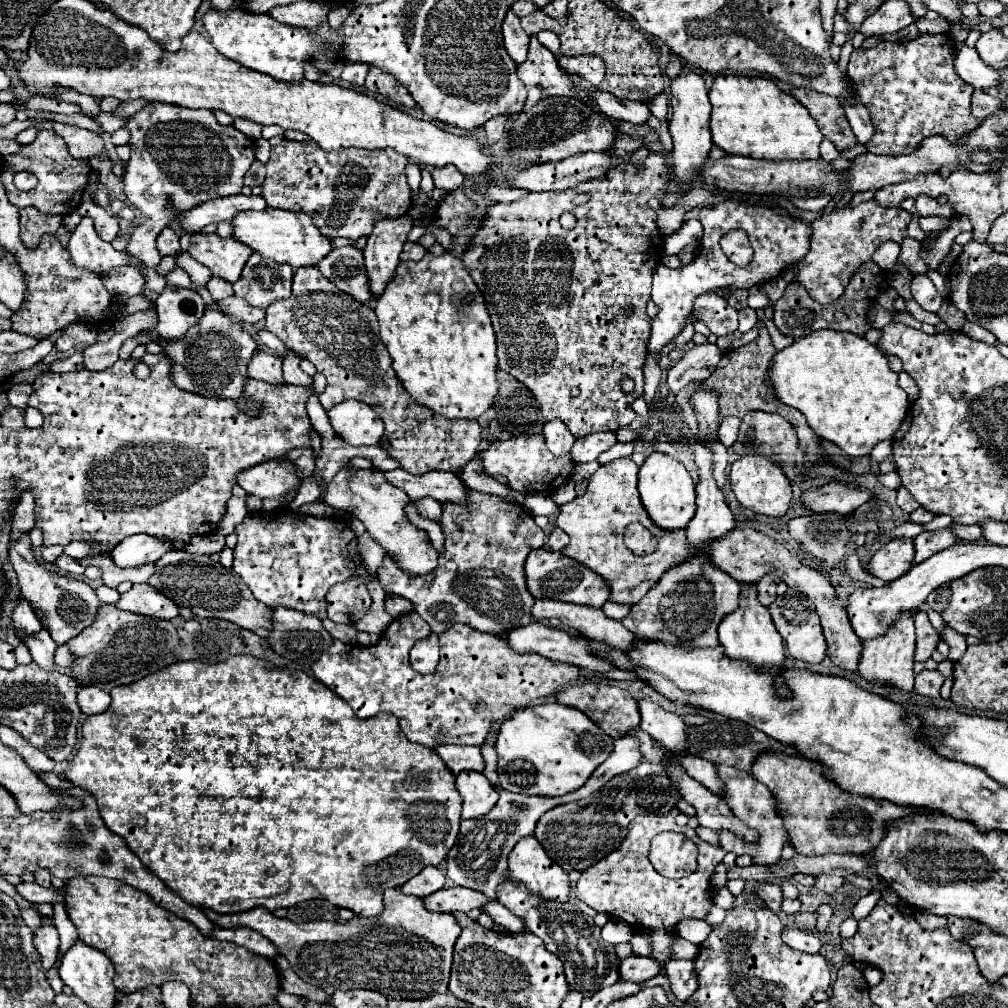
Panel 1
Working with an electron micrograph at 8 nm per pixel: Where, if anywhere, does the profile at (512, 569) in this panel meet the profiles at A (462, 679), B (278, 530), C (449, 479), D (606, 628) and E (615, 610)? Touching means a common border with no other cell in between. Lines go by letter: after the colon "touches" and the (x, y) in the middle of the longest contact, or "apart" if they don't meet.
A: touches (470, 627)
B: touches (381, 585)
C: touches (458, 502)
D: touches (531, 607)
E: apart

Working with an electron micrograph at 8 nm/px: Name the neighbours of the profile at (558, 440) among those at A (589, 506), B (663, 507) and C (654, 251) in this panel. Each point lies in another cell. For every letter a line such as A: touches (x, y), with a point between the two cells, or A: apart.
A: apart
B: apart
C: touches (564, 425)

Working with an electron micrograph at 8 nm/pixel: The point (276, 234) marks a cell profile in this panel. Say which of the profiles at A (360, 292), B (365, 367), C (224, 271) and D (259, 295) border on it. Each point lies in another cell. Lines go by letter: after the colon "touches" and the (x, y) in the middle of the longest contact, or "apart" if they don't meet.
A: touches (324, 256)
B: touches (304, 266)
C: touches (241, 243)
D: touches (272, 260)

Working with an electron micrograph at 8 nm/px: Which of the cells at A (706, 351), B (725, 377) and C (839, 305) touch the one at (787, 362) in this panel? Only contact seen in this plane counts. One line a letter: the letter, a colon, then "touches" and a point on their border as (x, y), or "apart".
A: apart
B: touches (785, 403)
C: touches (831, 329)

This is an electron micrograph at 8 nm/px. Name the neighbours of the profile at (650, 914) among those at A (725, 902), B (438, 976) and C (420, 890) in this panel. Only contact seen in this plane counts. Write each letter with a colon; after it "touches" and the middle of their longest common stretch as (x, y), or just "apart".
A: touches (711, 896)
B: apart
C: apart

